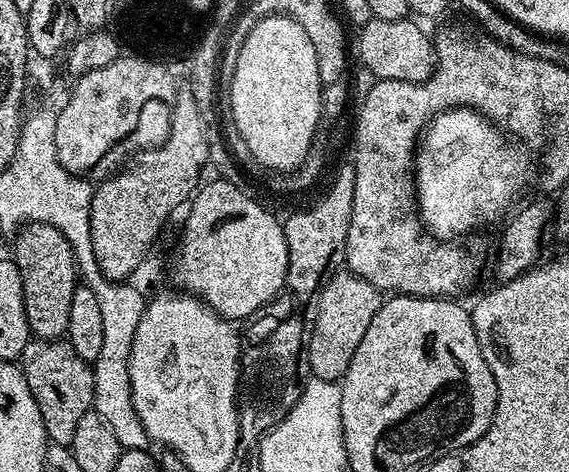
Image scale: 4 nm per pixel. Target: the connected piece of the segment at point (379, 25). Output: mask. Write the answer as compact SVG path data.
M373 18L360 29L360 60L365 69L376 80L393 80L394 82L414 82L421 84L428 79L436 67L434 40L427 36L412 18L403 20L377 20Z

